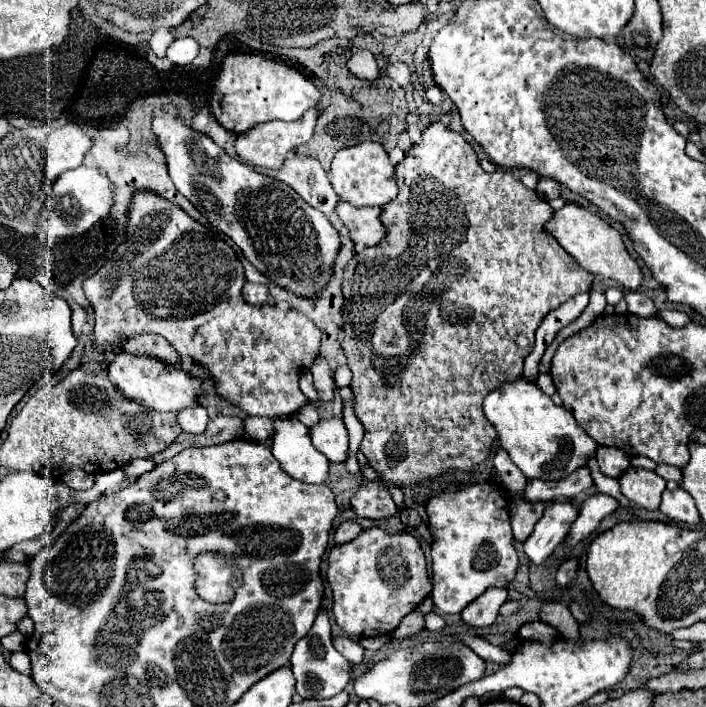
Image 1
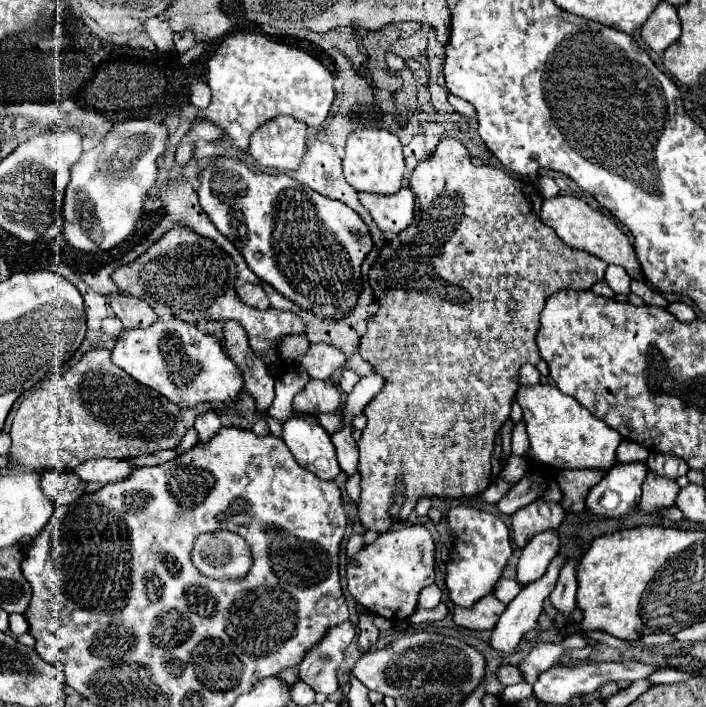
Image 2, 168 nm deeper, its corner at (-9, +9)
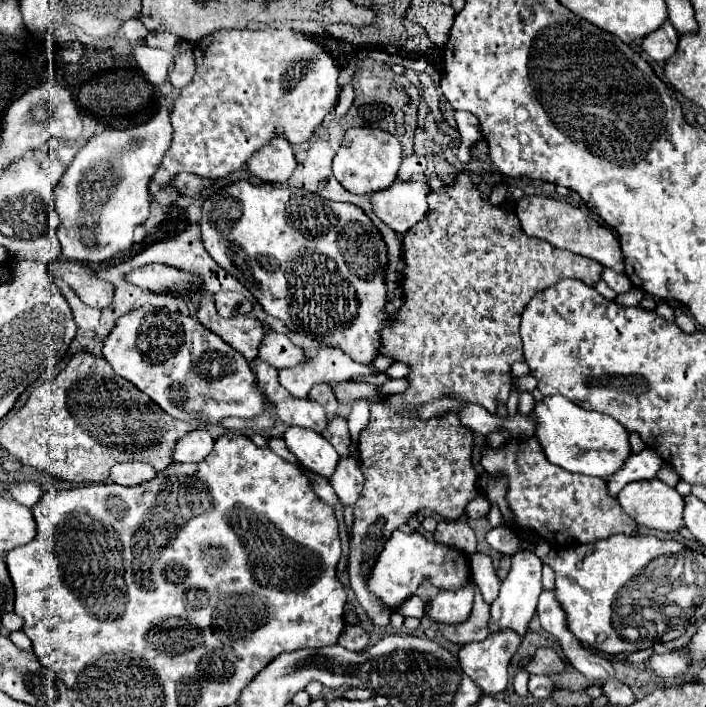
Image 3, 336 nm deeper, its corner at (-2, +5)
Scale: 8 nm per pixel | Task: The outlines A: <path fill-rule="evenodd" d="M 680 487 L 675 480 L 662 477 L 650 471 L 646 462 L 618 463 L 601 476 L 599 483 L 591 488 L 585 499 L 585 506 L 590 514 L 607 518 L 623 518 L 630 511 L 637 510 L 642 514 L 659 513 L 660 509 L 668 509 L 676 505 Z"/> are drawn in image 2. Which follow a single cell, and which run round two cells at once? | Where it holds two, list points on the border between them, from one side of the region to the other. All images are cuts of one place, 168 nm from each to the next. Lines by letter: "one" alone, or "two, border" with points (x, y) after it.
A: two, border (650, 471), (641, 483), (641, 493), (636, 503), (637, 509)

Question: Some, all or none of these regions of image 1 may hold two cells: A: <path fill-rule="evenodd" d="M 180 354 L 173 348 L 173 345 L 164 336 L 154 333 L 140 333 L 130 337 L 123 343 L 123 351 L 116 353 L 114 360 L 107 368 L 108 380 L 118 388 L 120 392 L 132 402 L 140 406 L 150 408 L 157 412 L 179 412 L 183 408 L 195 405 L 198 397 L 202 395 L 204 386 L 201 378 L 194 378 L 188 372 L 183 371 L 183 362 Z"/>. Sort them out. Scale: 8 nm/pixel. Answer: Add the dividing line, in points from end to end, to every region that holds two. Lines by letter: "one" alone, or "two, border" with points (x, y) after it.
A: two, border (123, 351), (153, 356), (156, 359), (162, 360), (171, 368), (181, 369)

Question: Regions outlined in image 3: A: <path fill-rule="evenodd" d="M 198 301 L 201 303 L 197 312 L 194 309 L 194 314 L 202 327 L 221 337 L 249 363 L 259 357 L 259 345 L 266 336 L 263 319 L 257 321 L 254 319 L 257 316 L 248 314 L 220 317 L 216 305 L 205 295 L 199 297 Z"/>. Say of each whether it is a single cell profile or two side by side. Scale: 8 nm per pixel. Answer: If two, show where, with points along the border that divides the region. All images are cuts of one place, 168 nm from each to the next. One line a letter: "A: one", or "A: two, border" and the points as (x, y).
A: one

